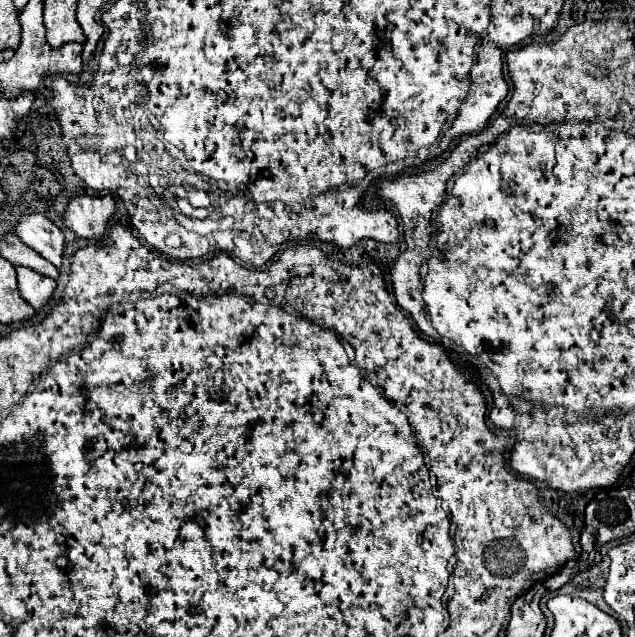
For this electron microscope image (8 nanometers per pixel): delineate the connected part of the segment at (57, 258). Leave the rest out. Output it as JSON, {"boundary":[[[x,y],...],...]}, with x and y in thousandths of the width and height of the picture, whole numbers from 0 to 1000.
{"boundary":[[[50,334],[31,341],[25,353],[25,369],[54,394],[60,394],[72,410],[98,419],[101,397],[101,366],[66,334]]]}

